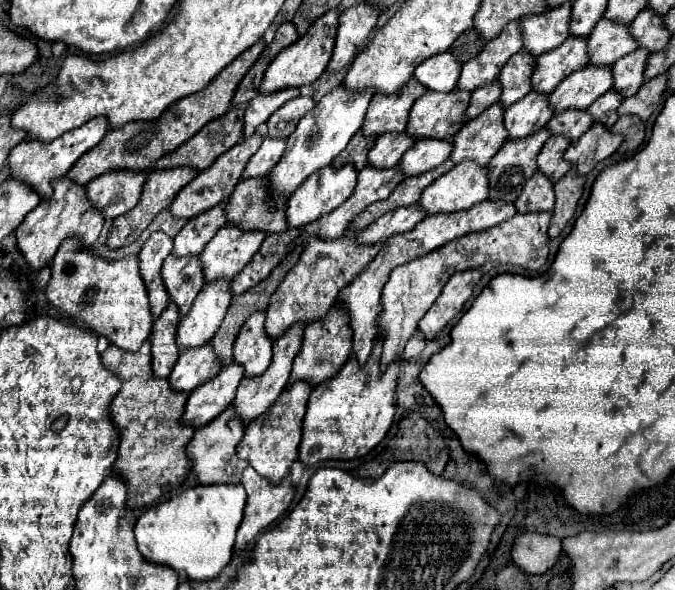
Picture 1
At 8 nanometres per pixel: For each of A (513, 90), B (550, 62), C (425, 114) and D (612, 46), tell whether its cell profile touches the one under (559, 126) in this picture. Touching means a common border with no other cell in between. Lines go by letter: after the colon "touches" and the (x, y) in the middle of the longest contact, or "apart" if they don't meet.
A: apart
B: apart
C: apart
D: apart

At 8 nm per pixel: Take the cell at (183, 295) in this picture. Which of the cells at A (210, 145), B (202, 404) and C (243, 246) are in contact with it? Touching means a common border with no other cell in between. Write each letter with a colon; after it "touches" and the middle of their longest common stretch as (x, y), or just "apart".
A: apart
B: apart
C: touches (201, 268)

